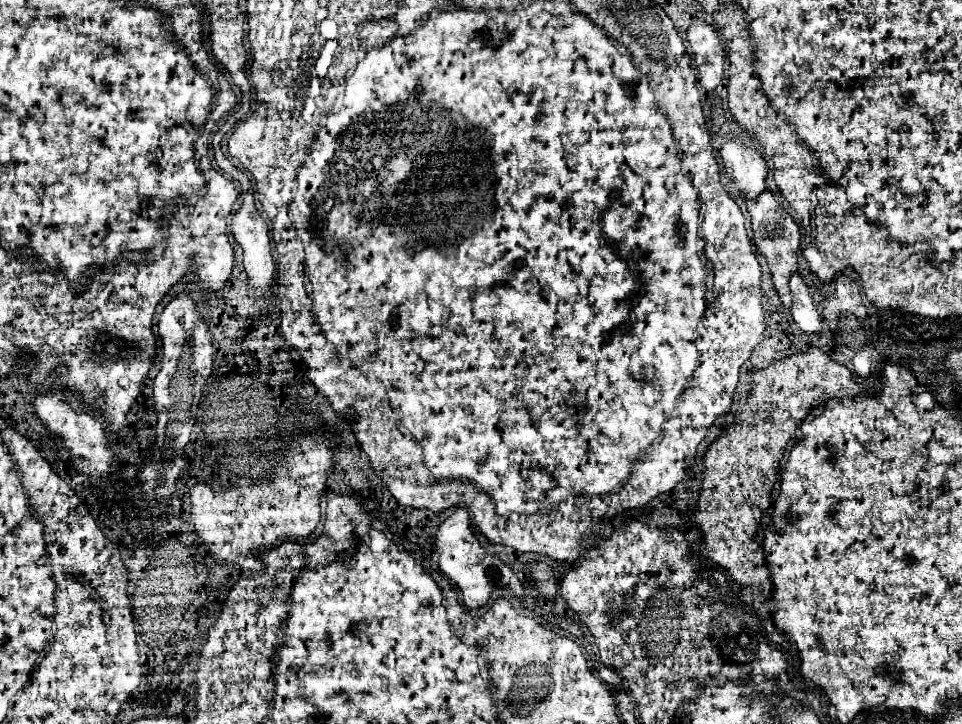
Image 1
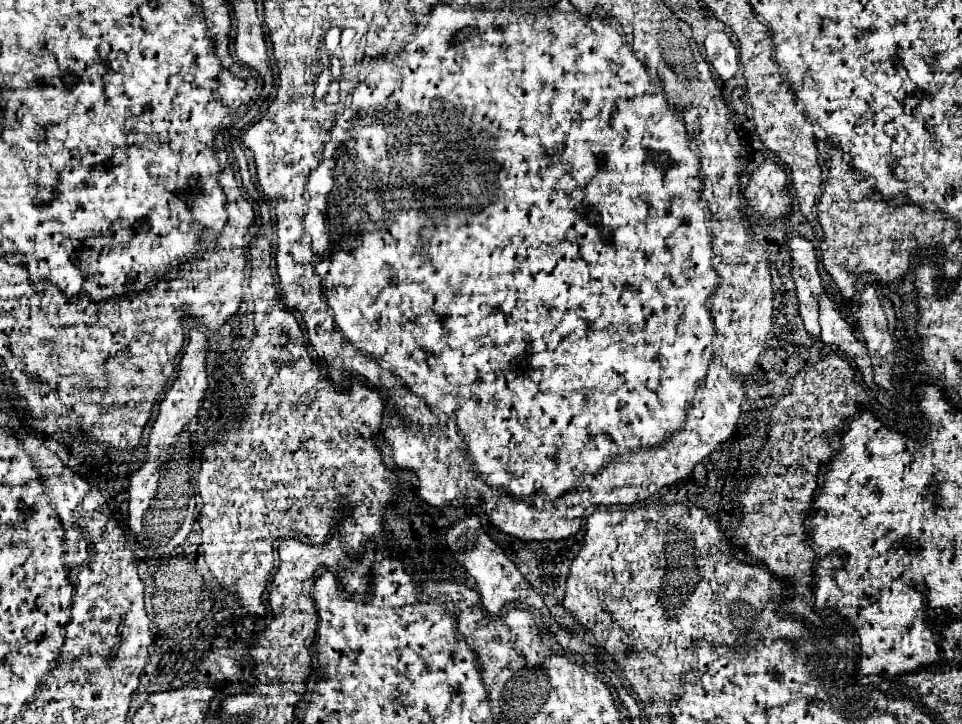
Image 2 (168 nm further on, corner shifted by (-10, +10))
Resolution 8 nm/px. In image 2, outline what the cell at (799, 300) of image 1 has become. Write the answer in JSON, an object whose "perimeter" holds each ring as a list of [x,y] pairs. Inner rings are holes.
{"perimeter":[[[821,294],[819,306],[821,306],[821,318],[819,318],[819,322],[821,322],[821,340],[827,346],[833,346],[833,348],[845,352],[847,356],[851,356],[860,372],[869,372],[871,370],[871,360],[869,360],[865,344],[859,342],[853,336],[849,324],[843,322],[843,318],[835,310],[835,306],[827,298],[827,294]]]}

